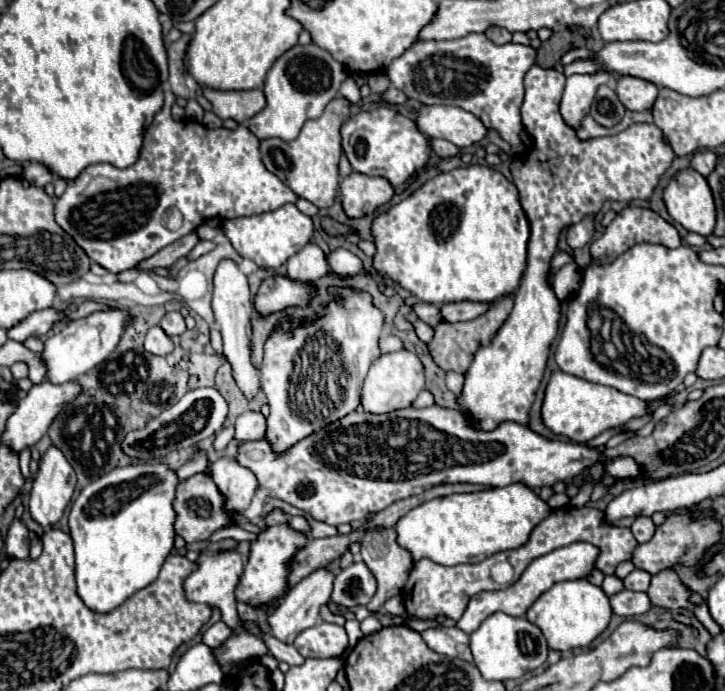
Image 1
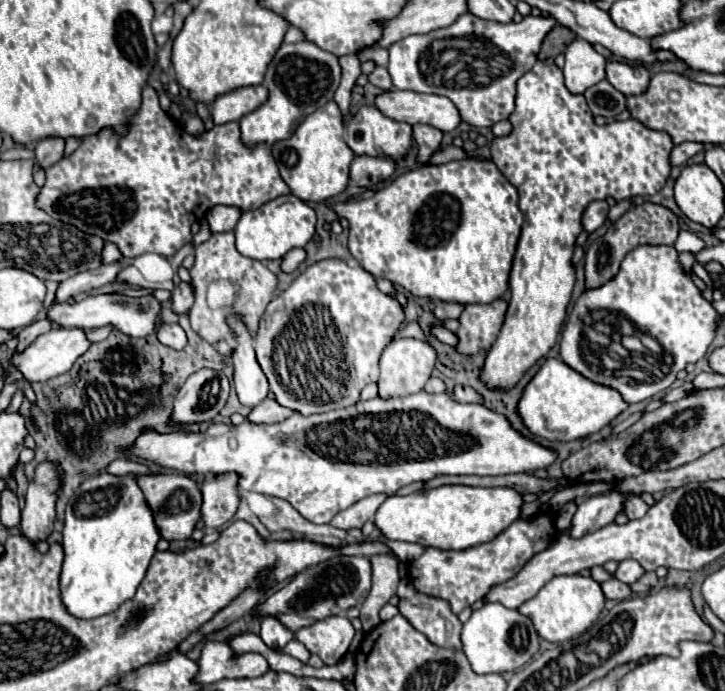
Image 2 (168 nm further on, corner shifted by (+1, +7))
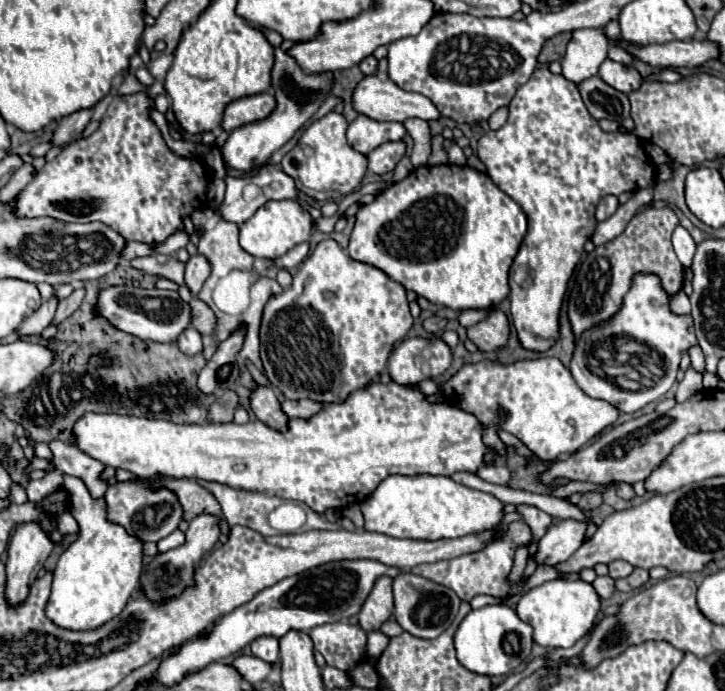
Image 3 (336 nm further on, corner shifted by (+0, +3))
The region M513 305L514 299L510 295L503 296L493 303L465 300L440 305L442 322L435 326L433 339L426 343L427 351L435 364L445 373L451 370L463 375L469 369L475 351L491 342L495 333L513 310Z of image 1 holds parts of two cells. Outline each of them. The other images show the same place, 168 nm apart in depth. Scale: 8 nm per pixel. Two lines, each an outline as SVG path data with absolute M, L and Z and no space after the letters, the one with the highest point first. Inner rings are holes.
M506 295L493 302L491 308L485 314L474 318L474 320L462 322L446 322L446 320L442 320L442 322L439 322L434 328L433 339L426 343L427 351L435 364L442 368L445 373L451 370L463 375L469 369L475 351L491 342L495 333L505 322L511 310L513 310L513 305L513 296Z
M462 301L445 303L439 306L442 320L446 322L462 322L467 320L474 320L482 316L489 310L492 303L489 302L474 302Z

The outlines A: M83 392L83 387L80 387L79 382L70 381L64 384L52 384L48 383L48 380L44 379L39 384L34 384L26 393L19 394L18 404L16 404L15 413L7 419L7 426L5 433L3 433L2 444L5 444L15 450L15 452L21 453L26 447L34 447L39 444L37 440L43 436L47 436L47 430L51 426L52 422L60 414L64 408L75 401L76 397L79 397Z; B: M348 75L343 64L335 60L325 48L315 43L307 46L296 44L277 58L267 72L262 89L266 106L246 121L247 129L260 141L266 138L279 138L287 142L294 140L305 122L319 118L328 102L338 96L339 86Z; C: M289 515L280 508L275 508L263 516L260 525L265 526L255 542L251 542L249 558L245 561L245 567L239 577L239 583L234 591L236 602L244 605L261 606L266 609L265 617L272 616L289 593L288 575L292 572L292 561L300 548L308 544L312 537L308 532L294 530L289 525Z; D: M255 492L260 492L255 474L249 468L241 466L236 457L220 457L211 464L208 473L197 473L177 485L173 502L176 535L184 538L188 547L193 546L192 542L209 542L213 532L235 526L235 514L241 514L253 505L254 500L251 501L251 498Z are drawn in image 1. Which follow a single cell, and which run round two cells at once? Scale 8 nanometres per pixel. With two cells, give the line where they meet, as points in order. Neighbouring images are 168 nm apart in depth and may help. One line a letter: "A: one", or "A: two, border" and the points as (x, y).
A: one
B: one
C: one
D: two, border (208, 472), (216, 487), (225, 496), (225, 508), (234, 514)

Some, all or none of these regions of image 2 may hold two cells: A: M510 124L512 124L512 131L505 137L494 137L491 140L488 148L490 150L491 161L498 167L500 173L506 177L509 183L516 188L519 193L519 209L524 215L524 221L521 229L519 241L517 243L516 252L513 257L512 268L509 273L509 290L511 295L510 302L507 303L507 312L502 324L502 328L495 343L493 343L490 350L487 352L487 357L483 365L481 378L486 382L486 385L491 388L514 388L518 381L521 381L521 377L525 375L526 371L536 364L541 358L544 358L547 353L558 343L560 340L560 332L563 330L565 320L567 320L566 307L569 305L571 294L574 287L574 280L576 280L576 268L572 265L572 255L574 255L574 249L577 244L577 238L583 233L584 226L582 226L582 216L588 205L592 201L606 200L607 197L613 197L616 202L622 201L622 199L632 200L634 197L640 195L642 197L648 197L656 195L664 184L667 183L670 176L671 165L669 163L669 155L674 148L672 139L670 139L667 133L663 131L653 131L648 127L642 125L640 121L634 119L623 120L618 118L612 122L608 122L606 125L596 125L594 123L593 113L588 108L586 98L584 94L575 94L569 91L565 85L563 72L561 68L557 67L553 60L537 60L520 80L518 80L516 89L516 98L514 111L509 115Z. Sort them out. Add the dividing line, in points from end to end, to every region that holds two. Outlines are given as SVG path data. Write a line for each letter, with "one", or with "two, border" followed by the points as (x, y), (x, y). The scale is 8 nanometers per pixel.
A: one

